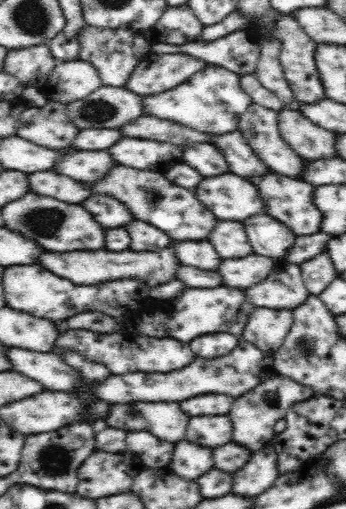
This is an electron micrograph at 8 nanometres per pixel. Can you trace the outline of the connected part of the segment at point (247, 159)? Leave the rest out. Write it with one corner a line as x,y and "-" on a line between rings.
232,131
232,133
218,135
212,139
212,145
216,145
224,153
226,163
230,167
230,173
236,173
241,177
274,173
260,162
260,158
252,151
248,142
244,141
242,135
242,132

